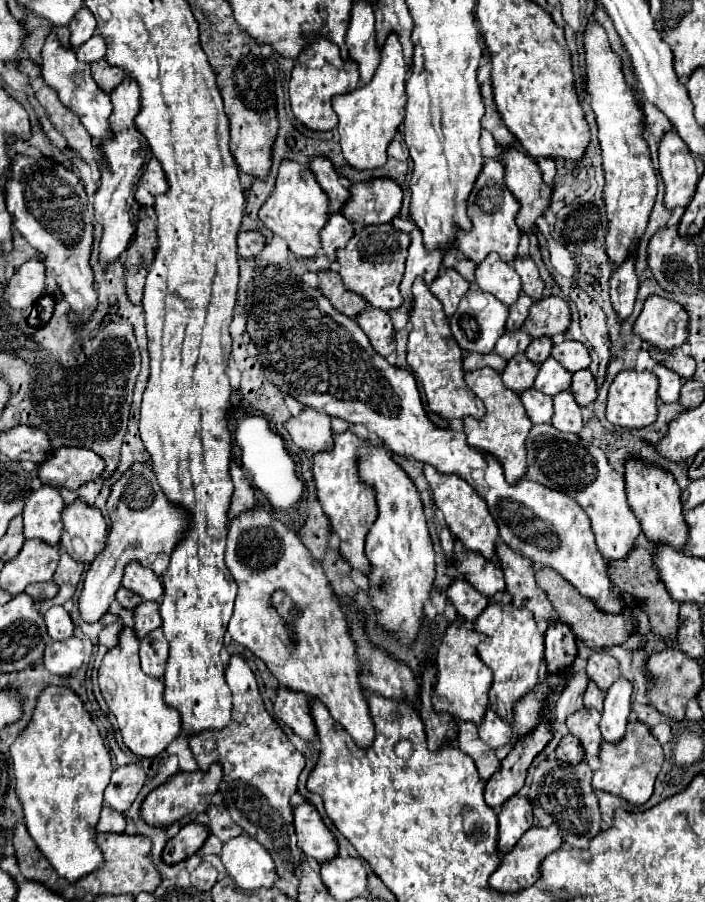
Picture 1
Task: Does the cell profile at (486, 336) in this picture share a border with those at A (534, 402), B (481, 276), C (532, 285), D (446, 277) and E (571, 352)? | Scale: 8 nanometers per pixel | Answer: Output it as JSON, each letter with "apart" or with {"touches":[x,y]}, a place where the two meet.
{"A":"apart","B":{"touches":[490,294]},"C":"apart","D":{"touches":[460,301]},"E":"apart"}

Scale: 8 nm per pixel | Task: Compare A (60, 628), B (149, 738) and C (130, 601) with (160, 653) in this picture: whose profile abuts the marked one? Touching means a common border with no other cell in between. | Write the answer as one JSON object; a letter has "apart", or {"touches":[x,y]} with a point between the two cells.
{"A":"apart","B":{"touches":[140,665]},"C":"apart"}

